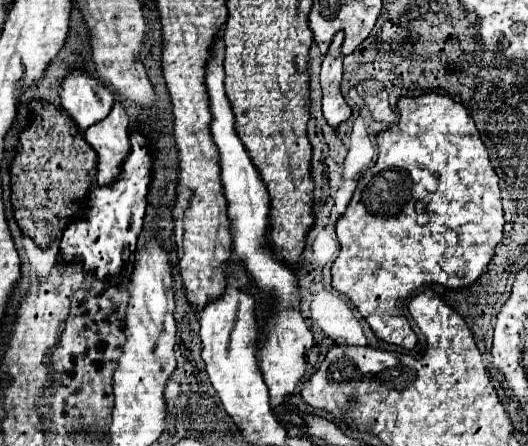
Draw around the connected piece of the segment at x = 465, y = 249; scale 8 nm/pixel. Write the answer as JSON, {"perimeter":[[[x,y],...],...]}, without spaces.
{"perimeter":[[[436,92],[424,94],[424,96],[416,96],[416,98],[400,98],[398,100],[398,110],[400,110],[400,120],[396,124],[396,128],[388,128],[382,130],[376,136],[378,142],[378,160],[372,168],[368,168],[362,178],[358,180],[358,186],[354,190],[354,196],[346,208],[346,212],[338,218],[336,222],[336,234],[340,240],[340,254],[336,258],[336,262],[332,264],[332,288],[340,294],[344,294],[346,298],[350,298],[350,302],[360,310],[360,314],[364,316],[364,320],[370,324],[372,332],[382,338],[384,342],[402,346],[406,350],[418,350],[418,338],[412,332],[406,316],[404,316],[404,300],[410,298],[412,292],[416,292],[418,288],[438,282],[446,288],[464,288],[474,284],[484,272],[486,266],[490,262],[490,258],[494,256],[494,248],[500,244],[502,240],[502,228],[504,228],[504,214],[502,214],[502,202],[500,202],[500,186],[498,186],[498,176],[490,164],[488,152],[484,148],[484,142],[480,140],[478,128],[470,116],[470,112],[454,102],[450,96],[442,96]]]}

